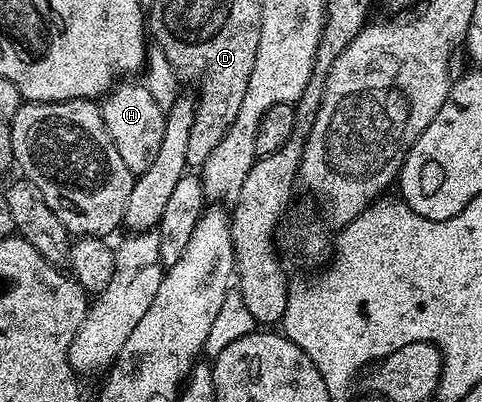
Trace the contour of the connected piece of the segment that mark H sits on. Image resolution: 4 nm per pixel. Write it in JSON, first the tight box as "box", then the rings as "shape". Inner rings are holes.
{"box":[100,81,166,177],"shape":[[[128,81],[117,86],[103,100],[100,112],[114,141],[114,149],[118,149],[126,169],[130,169],[133,177],[138,177],[146,173],[150,165],[154,165],[154,157],[158,157],[158,149],[162,149],[162,135],[166,133],[166,112],[158,107],[158,103],[154,101],[143,82],[132,82],[136,81]]]}

